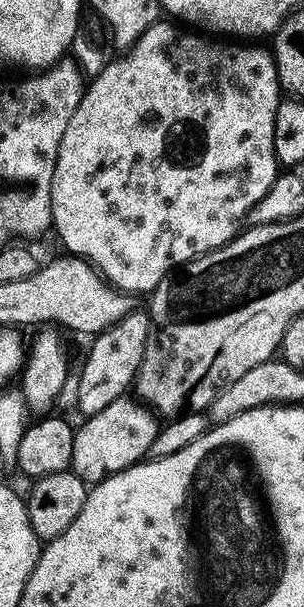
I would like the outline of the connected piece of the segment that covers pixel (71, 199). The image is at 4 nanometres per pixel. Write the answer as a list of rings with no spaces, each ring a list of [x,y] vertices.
[[[160,21],[152,25],[139,38],[135,47],[119,57],[116,63],[108,62],[103,72],[94,76],[92,83],[95,84],[92,87],[90,84],[86,88],[77,113],[73,113],[73,121],[69,121],[69,129],[65,129],[51,190],[53,231],[54,234],[59,234],[59,239],[67,250],[64,252],[68,256],[85,260],[115,290],[132,297],[150,296],[176,269],[182,269],[194,259],[200,259],[202,255],[232,243],[236,235],[240,234],[239,222],[242,224],[251,210],[274,189],[281,174],[281,164],[277,149],[274,147],[281,102],[279,74],[274,54],[270,50],[262,51],[259,48],[262,46],[259,45],[236,45],[231,41],[214,43],[213,40],[202,39],[199,35],[183,35],[179,39],[179,31],[174,27],[176,24],[171,23]]]

